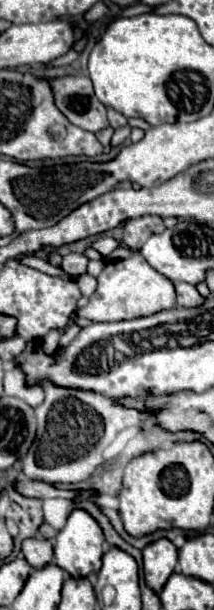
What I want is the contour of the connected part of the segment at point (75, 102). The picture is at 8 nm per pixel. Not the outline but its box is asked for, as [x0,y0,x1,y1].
[49,76,107,132]

